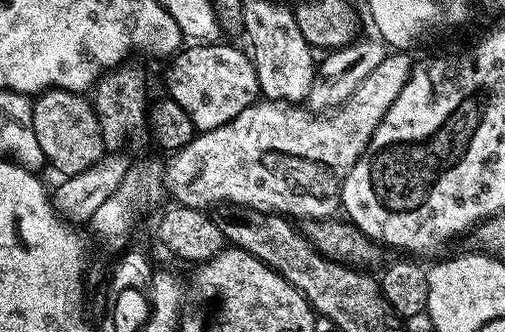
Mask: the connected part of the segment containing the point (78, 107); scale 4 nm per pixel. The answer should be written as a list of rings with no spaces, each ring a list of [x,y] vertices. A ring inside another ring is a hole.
[[[47,89],[39,94],[32,105],[34,135],[42,148],[47,164],[60,172],[61,176],[81,173],[104,157],[107,150],[103,141],[94,106],[83,94],[65,89]]]

